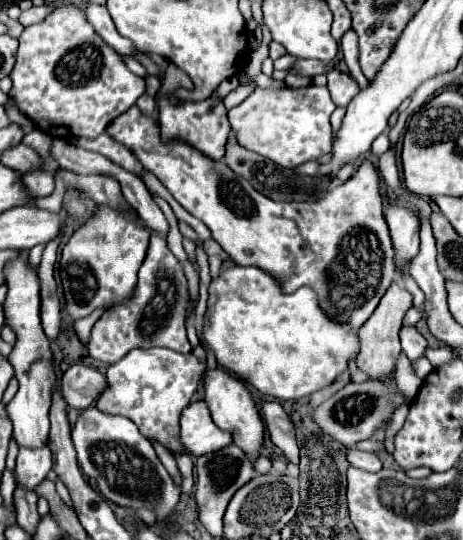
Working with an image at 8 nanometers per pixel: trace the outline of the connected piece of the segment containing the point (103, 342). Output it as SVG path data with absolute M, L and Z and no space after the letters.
M151 234L151 246L143 266L139 268L137 288L133 298L121 300L117 306L109 308L93 326L89 338L89 354L107 364L119 362L133 348L171 348L175 352L191 352L187 334L185 334L185 308L189 302L187 280L177 258L169 252L165 238Z

